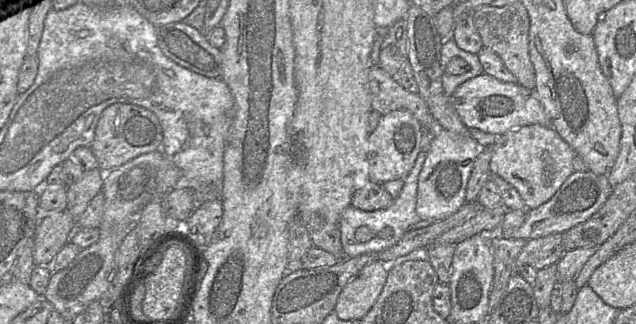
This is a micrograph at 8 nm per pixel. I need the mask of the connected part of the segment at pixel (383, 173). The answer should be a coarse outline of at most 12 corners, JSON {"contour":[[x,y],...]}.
{"contour":[[407,110],[368,136],[370,180],[405,180],[424,129]]}

